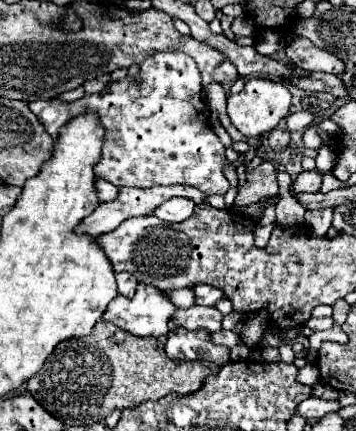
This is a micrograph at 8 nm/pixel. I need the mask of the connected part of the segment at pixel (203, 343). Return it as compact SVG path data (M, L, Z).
M177 328L175 332L169 332L165 352L173 360L215 362L217 366L229 362L229 348L213 344L209 330Z

